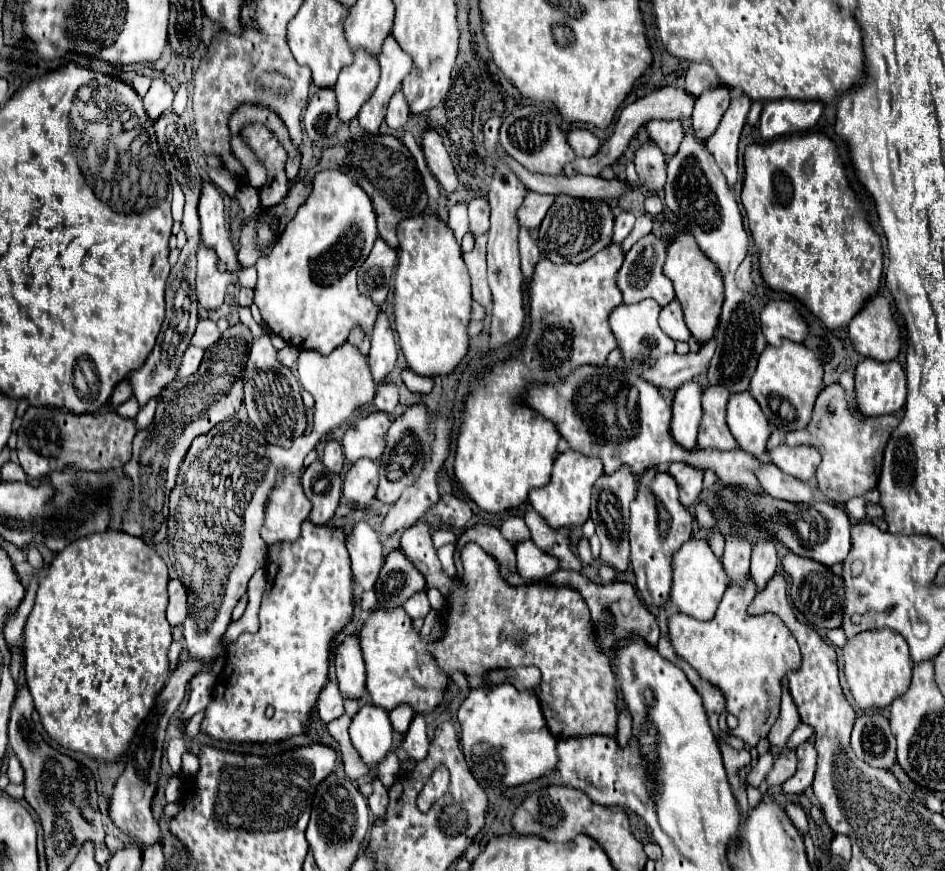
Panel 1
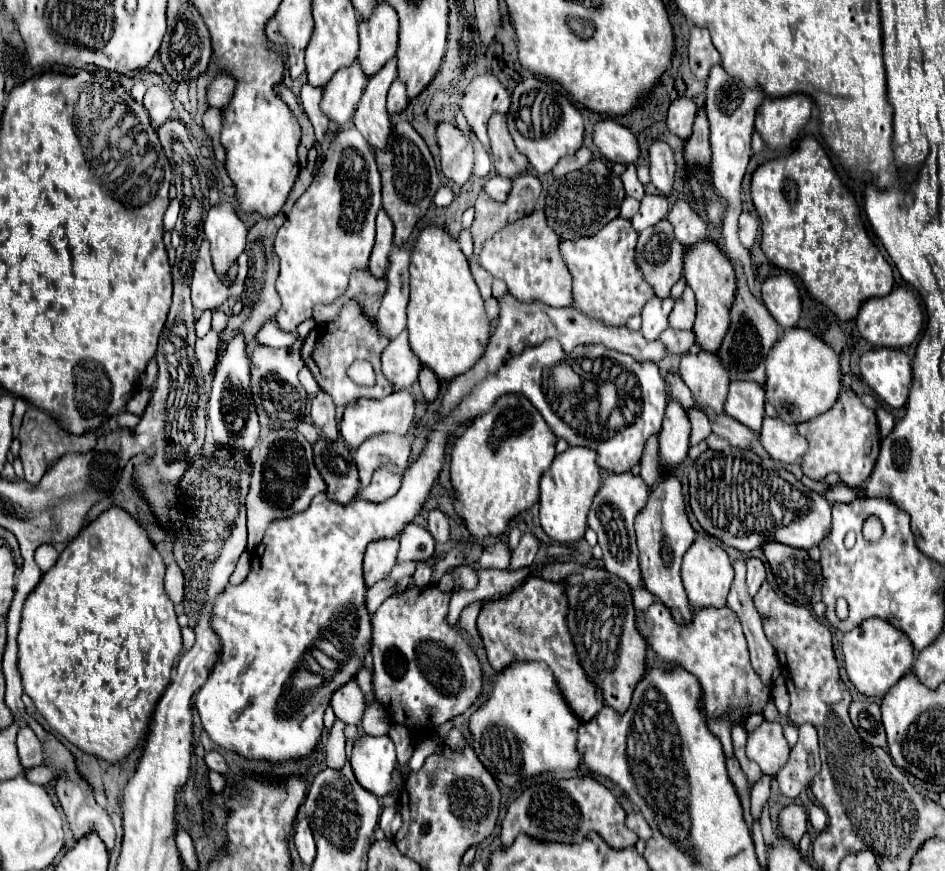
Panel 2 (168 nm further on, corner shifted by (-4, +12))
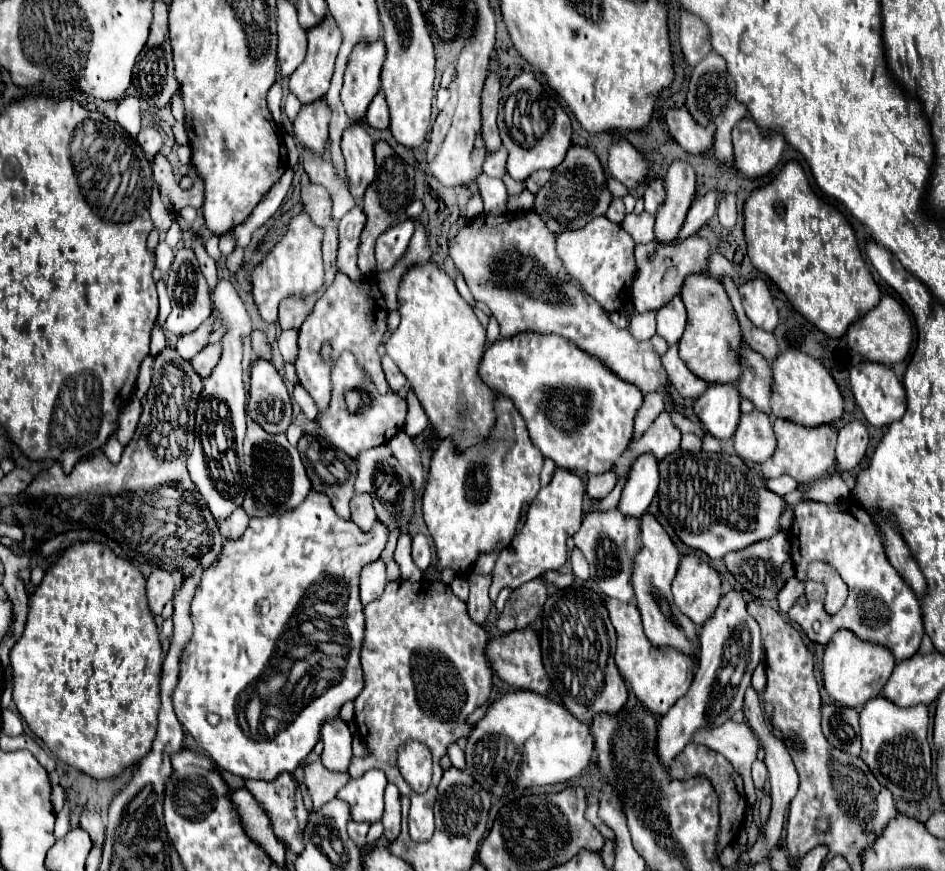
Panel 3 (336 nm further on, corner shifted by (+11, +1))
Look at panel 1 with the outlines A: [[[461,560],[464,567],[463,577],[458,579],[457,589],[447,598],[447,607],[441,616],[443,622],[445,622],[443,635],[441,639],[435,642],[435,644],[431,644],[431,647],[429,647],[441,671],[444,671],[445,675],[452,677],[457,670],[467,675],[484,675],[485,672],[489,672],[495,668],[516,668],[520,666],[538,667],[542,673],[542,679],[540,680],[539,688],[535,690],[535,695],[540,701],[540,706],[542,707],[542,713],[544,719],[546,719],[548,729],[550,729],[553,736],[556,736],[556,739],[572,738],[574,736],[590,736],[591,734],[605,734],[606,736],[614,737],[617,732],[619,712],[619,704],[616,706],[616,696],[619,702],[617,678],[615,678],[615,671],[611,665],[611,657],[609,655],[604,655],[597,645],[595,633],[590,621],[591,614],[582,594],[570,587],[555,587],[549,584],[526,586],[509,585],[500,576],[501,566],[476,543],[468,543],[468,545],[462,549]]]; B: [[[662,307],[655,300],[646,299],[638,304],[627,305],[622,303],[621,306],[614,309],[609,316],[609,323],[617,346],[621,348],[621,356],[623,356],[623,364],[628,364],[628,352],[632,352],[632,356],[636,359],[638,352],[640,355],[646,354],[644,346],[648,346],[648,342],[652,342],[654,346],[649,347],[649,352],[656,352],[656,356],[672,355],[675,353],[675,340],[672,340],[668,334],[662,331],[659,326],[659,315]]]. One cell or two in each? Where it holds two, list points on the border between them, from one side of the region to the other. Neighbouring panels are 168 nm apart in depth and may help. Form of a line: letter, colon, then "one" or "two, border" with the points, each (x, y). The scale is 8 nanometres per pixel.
A: one
B: one

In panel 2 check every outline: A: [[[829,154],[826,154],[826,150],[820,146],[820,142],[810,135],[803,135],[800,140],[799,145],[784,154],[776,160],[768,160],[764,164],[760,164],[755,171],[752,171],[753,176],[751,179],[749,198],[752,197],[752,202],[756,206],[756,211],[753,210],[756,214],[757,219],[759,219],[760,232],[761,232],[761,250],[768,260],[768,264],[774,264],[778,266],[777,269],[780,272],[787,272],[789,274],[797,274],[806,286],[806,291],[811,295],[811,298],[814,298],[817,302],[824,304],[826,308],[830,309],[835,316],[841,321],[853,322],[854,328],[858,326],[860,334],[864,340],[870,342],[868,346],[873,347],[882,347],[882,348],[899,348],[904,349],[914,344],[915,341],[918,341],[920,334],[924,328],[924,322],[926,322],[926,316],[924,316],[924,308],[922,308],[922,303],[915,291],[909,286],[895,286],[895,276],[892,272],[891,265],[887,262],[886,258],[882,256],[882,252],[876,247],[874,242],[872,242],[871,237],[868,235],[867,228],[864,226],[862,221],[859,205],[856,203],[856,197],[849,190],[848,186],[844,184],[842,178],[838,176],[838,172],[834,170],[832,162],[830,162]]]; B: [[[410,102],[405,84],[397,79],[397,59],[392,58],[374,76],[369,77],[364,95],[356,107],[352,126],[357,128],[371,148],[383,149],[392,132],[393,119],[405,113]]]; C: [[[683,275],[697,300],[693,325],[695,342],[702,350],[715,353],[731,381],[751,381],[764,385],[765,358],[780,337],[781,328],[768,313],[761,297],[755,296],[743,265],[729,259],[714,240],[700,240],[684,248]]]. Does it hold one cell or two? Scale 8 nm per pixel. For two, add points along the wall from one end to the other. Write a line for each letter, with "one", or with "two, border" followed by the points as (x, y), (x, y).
A: two, border (895, 286), (885, 295), (867, 299), (859, 307), (853, 322)
B: two, border (396, 78), (389, 86), (386, 95), (386, 108), (393, 118)
C: two, border (733, 262), (736, 286), (732, 303), (728, 307), (728, 327), (715, 352)

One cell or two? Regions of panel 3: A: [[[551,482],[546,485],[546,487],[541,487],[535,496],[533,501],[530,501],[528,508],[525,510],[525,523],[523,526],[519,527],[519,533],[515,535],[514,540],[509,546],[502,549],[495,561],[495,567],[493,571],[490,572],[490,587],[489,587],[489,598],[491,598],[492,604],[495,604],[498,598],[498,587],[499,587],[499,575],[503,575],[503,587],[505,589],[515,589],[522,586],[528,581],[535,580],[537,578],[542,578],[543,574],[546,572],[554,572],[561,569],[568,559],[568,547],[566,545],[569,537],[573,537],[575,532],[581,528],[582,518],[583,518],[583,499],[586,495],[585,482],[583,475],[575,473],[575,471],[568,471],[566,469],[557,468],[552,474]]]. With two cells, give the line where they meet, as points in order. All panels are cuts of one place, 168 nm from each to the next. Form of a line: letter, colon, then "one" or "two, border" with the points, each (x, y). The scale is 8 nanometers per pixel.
A: one

